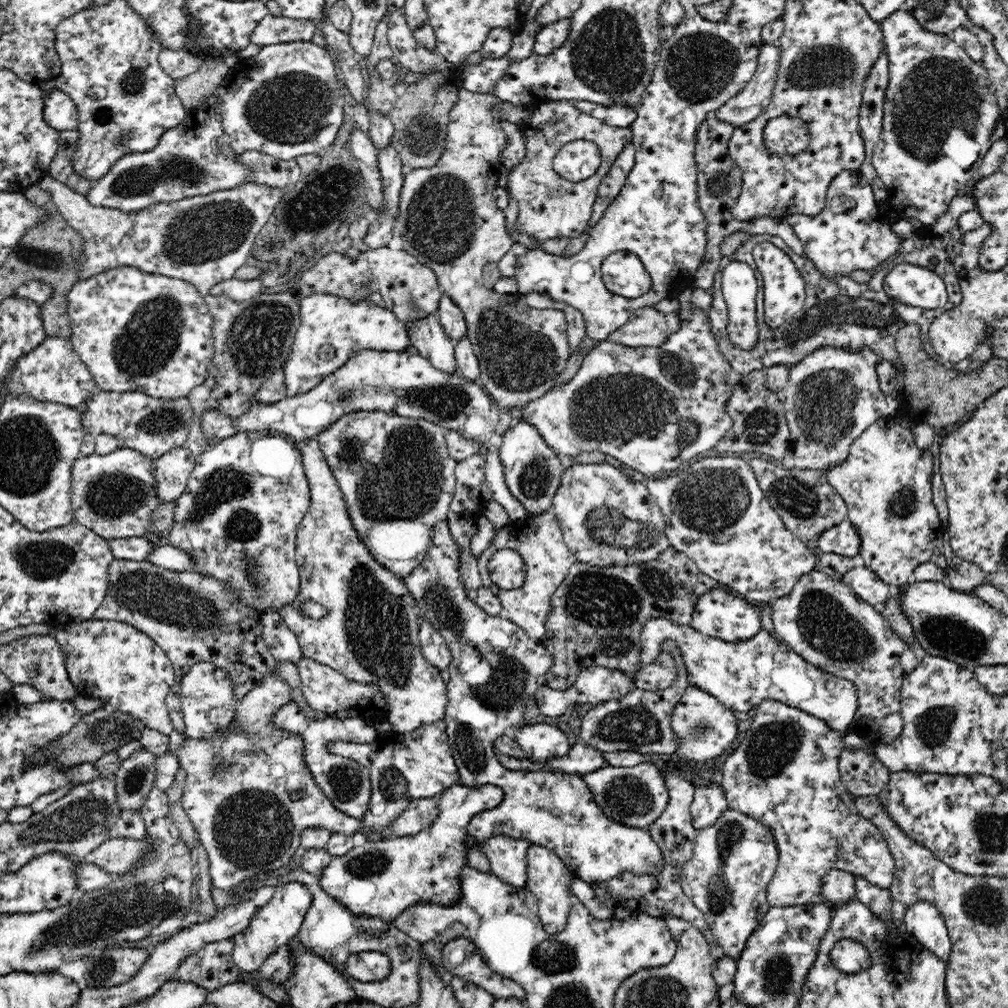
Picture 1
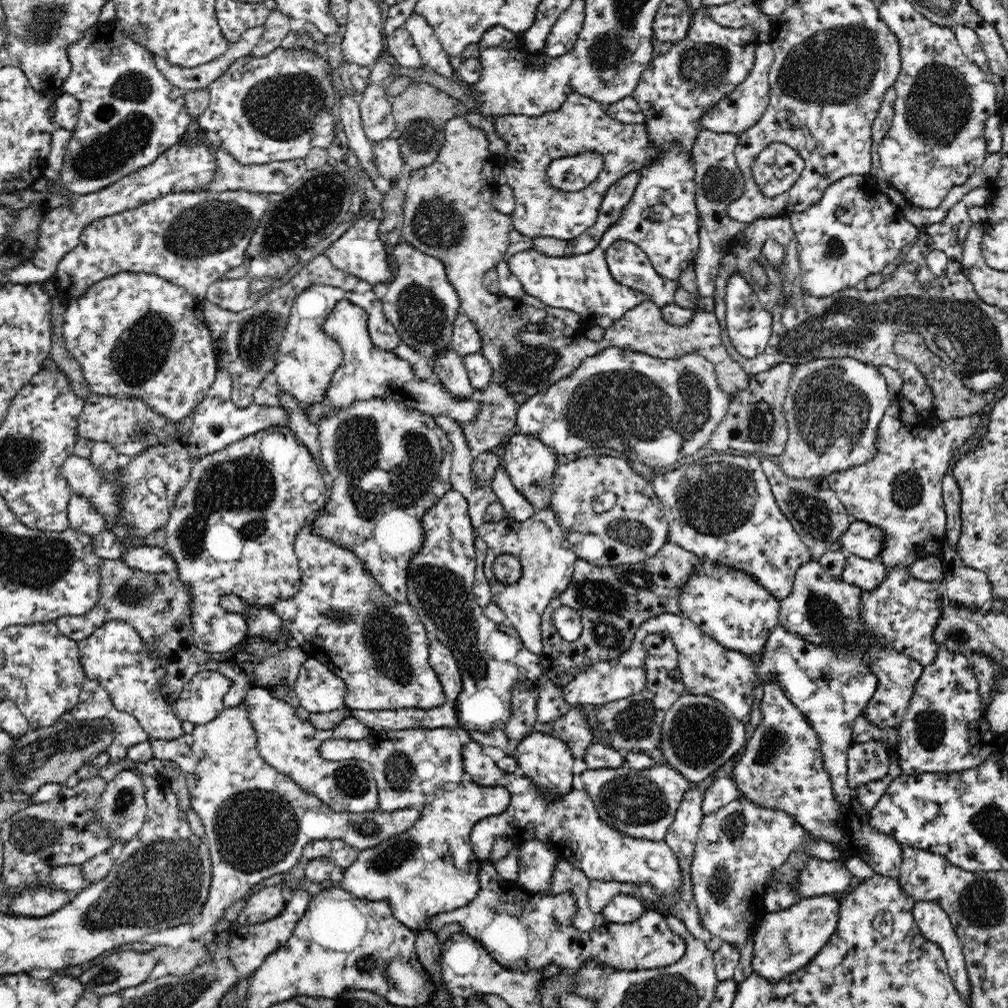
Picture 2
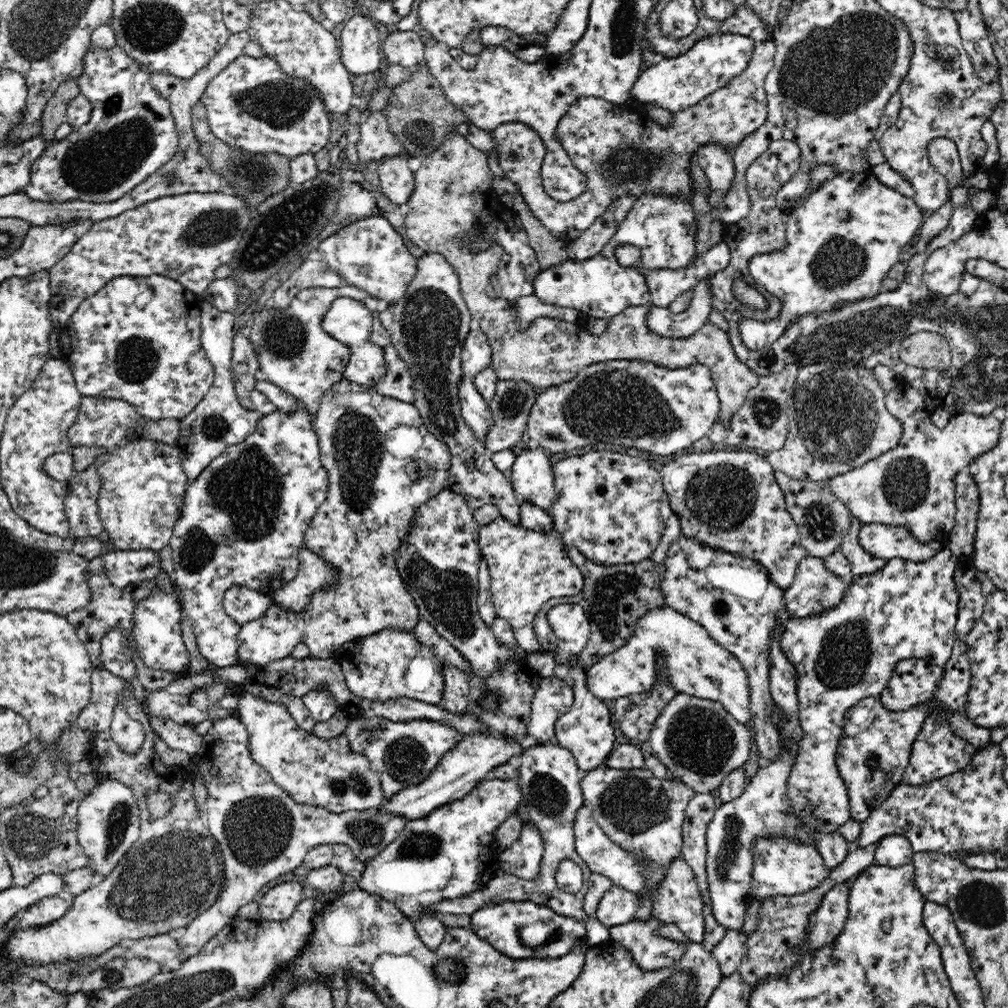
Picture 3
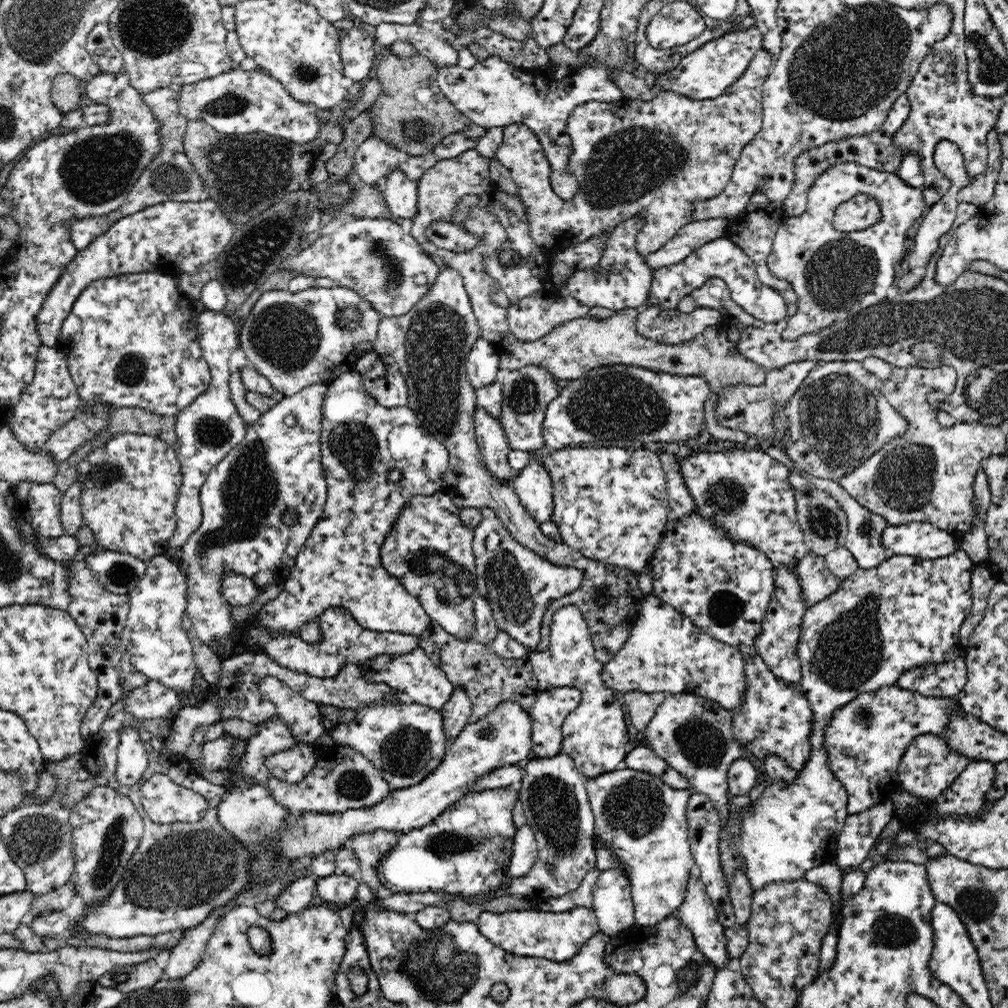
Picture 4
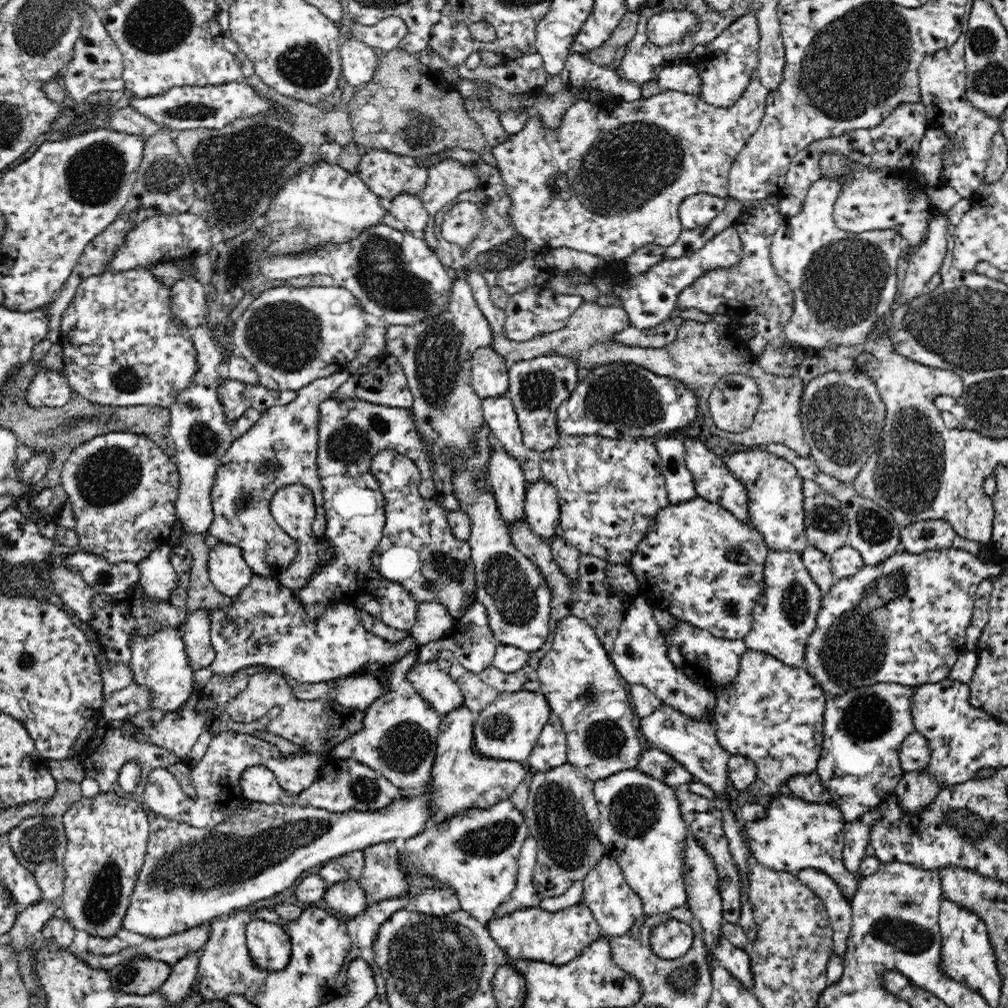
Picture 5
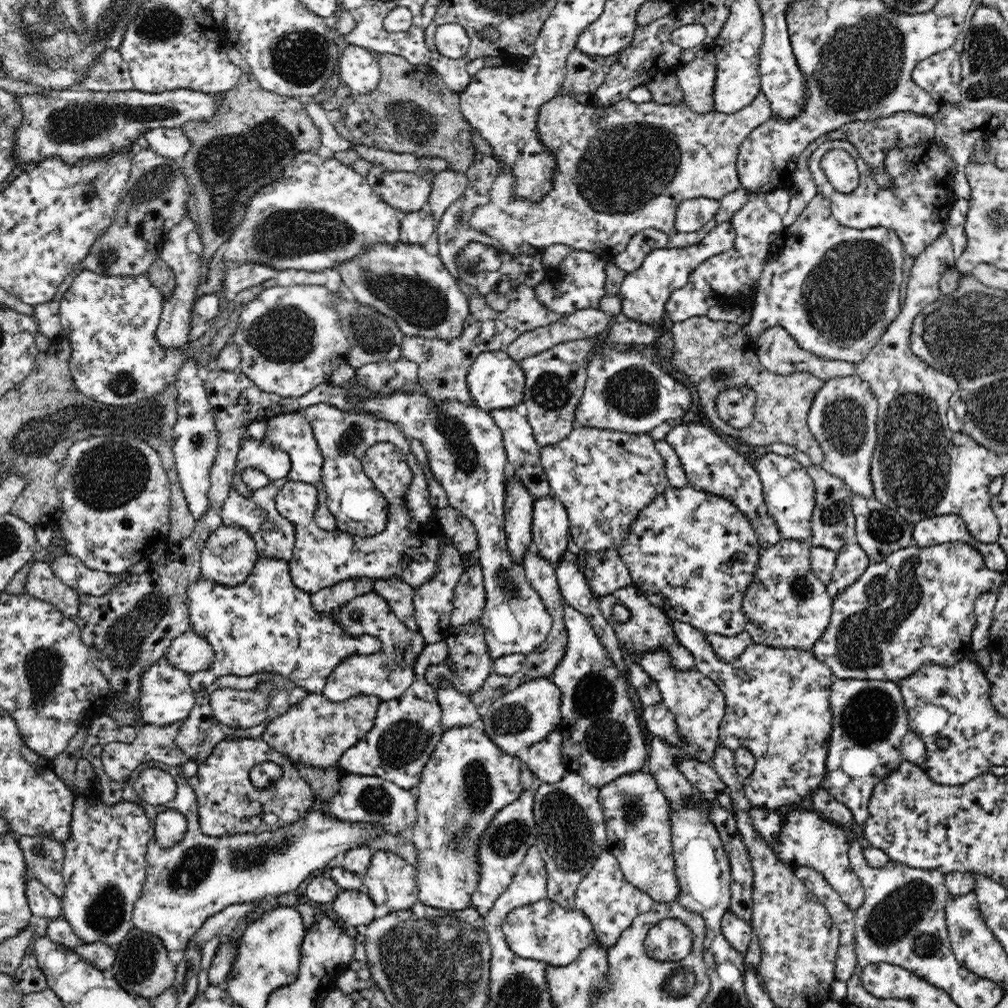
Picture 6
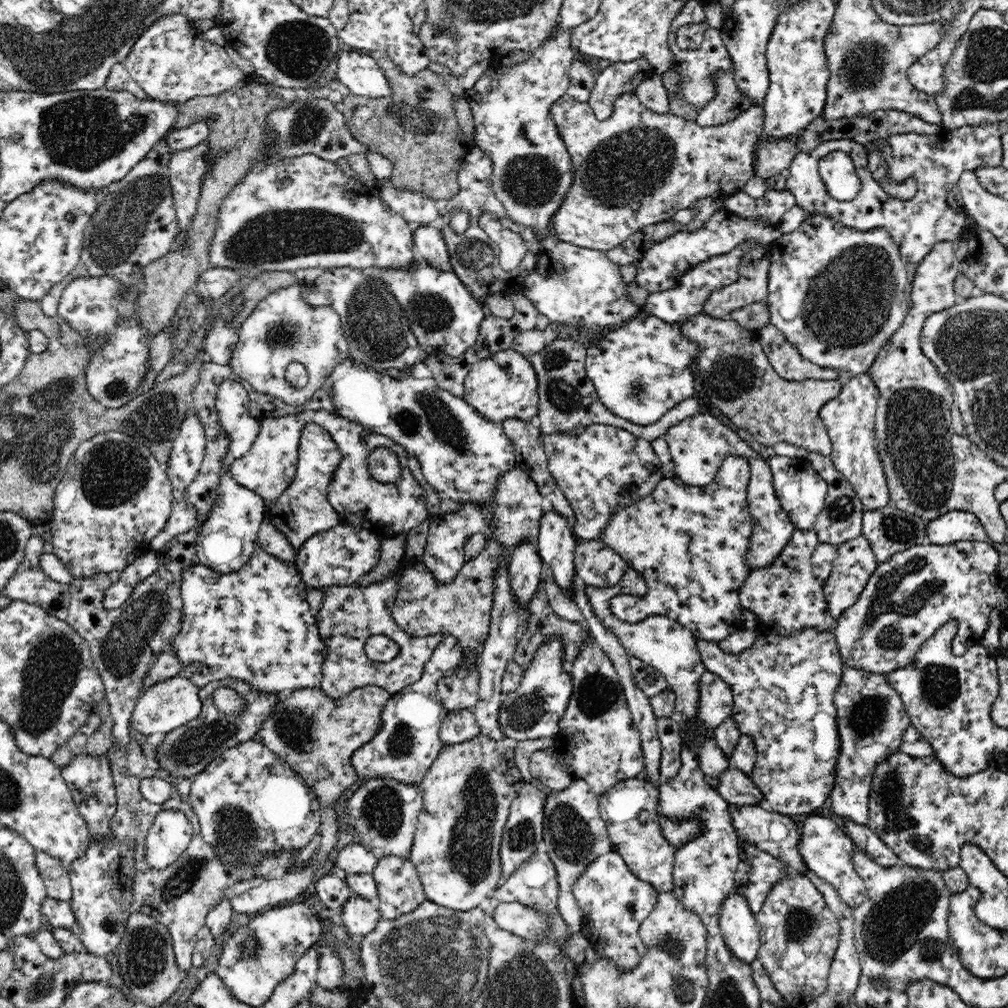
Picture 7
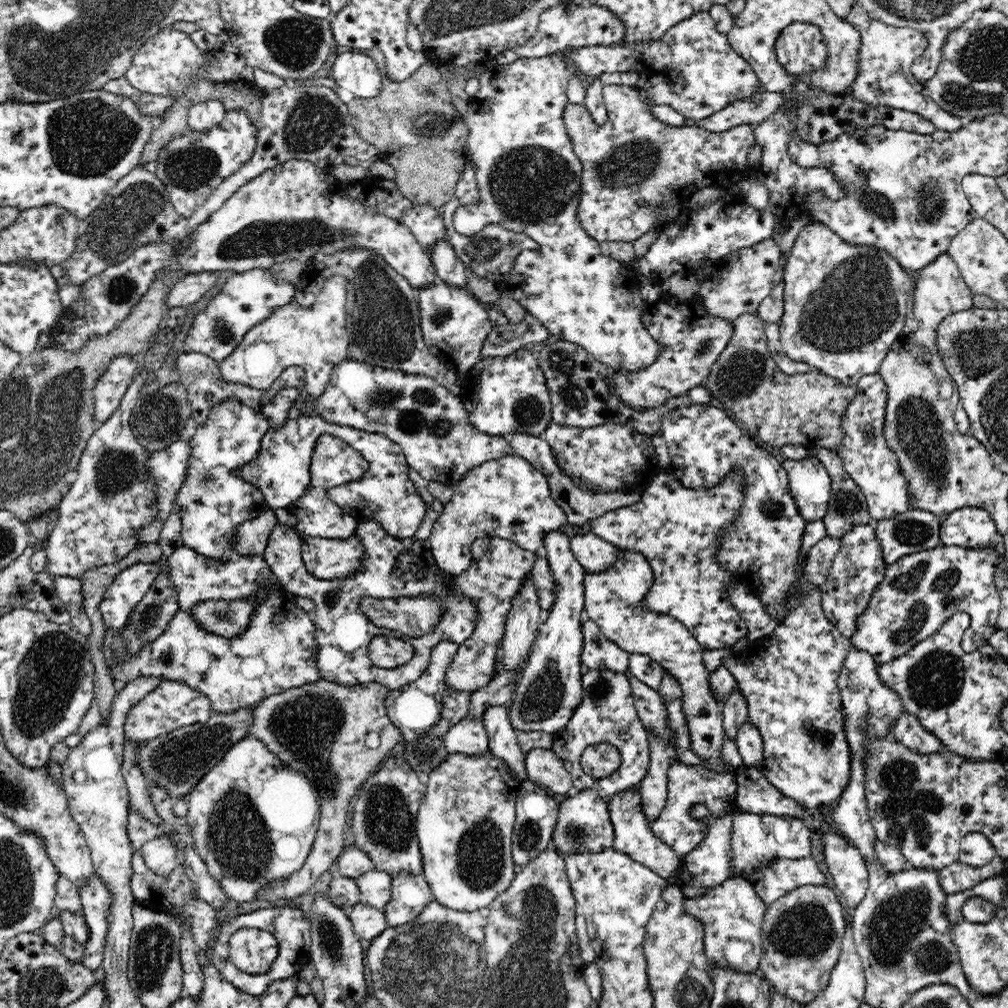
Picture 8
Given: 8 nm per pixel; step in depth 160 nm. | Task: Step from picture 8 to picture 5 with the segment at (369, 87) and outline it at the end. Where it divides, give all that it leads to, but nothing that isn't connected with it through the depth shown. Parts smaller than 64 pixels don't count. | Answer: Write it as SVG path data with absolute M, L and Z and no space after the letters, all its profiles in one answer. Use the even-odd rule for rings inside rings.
M354 37L335 47L341 57L341 76L348 84L361 88L372 80L379 65L380 53L377 50Z

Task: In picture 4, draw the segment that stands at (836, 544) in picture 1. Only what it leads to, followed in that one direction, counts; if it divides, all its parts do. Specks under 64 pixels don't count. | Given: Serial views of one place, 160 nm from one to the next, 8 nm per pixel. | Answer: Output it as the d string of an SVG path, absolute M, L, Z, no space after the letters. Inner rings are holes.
M928 522L888 525L881 532L881 541L894 555L917 556L924 560L948 556L959 548L958 535Z

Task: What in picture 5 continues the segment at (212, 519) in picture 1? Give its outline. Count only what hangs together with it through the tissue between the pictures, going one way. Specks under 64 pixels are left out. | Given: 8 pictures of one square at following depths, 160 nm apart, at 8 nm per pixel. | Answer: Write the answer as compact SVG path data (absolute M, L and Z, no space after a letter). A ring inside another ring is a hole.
M345 371L314 380L297 390L298 395L288 404L267 408L256 424L242 437L235 439L221 456L211 490L214 518L202 535L210 547L225 542L239 548L253 575L279 578L298 552L296 541L280 530L270 510L272 497L278 488L288 484L301 484L309 488L316 507L313 535L322 538L325 534L324 490L317 465L318 420L322 407L330 404L330 394L350 376ZM196 609L180 627L188 663L195 671L213 663L215 650L211 643L210 615L207 609Z

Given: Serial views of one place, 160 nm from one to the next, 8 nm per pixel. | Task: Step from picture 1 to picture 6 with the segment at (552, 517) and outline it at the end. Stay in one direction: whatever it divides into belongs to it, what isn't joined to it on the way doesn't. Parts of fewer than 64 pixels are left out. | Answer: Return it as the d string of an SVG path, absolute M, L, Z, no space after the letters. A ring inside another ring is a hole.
M419 386L414 392L394 392L386 396L369 396L361 394L355 388L350 388L352 399L358 403L355 411L360 413L374 413L386 421L390 421L400 429L406 439L418 440L426 450L430 463L430 473L440 482L446 491L449 506L457 508L468 520L472 521L476 529L478 550L476 559L481 566L486 595L485 607L480 616L484 627L484 638L488 653L492 660L509 654L520 653L526 655L534 652L548 636L551 630L552 617L542 602L542 597L534 591L526 577L523 565L518 564L510 555L505 533L505 480L510 471L504 438L500 427L494 422L492 415L476 404L460 404L457 400L446 400L436 404Z

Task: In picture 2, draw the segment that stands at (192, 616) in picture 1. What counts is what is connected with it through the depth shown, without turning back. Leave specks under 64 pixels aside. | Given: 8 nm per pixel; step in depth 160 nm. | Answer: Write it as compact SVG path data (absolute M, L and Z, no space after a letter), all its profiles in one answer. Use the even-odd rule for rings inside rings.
M103 559L100 564L99 598L96 606L86 614L62 616L54 622L60 634L77 641L89 637L109 620L125 620L142 637L148 651L162 660L166 676L161 693L169 702L179 698L185 682L199 672L209 670L219 672L231 680L230 690L223 698L225 708L238 706L244 700L246 692L255 686L254 668L263 660L244 649L245 639L226 652L212 654L199 649L192 638L191 613L190 585L182 583L179 578L172 578L166 573L147 573L132 569L122 559Z

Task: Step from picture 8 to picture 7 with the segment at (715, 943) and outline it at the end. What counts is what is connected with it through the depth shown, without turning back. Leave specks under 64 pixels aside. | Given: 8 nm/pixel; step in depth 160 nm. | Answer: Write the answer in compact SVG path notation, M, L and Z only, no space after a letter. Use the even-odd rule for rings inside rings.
M732 892L722 902L719 928L732 955L741 961L751 963L760 950L761 930L757 926L756 916L750 913L743 896L744 894Z

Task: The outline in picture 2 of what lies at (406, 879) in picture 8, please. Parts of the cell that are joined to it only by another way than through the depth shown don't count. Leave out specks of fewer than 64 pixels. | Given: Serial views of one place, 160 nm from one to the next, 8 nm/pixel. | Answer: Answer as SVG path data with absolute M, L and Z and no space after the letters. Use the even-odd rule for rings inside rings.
M244 703L224 709L210 722L195 725L190 734L176 740L160 740L149 737L153 757L160 760L173 760L184 772L191 808L204 825L210 859L212 878L209 893L202 911L202 921L192 925L192 937L199 939L208 932L213 933L216 923L224 918L224 909L234 901L242 900L252 886L270 878L274 874L289 875L291 868L303 856L304 848L318 840L342 840L346 845L359 851L374 848L392 836L413 828L421 818L420 810L406 808L395 812L369 811L366 813L335 812L322 803L314 794L305 792L294 783L290 776L282 774L266 764L256 749L256 729L248 718Z

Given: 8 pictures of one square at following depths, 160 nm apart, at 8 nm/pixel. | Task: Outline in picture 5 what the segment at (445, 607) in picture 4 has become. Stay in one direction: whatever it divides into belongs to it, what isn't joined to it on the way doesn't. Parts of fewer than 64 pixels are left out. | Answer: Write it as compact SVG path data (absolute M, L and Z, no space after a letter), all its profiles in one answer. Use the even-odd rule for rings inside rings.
M380 451L370 460L370 471L380 485L386 515L383 537L370 561L380 576L402 585L417 602L439 602L451 618L459 620L464 606L472 603L468 596L476 590L469 541L454 536L446 518L448 510L438 506L438 501L420 495L421 472L411 458L398 451Z

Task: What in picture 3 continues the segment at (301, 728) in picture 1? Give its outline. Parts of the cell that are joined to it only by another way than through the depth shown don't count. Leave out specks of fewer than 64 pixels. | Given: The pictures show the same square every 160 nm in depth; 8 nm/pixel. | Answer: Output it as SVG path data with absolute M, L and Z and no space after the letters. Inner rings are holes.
M252 693L239 697L235 710L250 735L250 758L268 771L279 788L295 802L320 806L327 812L382 809L388 802L378 773L362 754L351 750L344 733L325 740L302 730L278 700L266 701Z

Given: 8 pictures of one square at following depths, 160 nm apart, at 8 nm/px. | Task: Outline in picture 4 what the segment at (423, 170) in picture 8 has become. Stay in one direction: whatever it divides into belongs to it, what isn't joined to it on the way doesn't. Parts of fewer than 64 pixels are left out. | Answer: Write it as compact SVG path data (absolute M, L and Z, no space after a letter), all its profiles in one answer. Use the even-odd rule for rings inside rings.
M391 52L385 53L376 60L373 76L382 84L382 92L376 103L368 109L372 119L372 134L386 141L396 149L412 155L425 155L429 153L445 136L450 133L463 133L470 139L478 140L485 135L487 129L474 124L466 115L444 97L437 83L437 66L426 57L416 54L412 58L400 58Z

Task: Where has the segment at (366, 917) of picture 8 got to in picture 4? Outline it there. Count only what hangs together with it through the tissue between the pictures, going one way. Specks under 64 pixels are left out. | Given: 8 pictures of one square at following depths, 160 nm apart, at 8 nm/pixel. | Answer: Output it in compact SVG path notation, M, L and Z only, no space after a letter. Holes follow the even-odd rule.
M336 873L330 876L316 880L316 890L318 896L326 903L341 903L341 907L349 906L354 901L354 893L359 884L358 877L337 875Z

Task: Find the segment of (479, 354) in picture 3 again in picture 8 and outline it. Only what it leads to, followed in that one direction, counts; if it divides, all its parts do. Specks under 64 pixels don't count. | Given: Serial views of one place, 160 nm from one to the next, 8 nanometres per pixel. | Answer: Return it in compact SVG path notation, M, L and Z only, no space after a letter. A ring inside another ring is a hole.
M524 348L505 357L482 359L466 373L461 387L459 397L479 432L505 438L518 432L543 436L552 423L550 393L535 350Z

